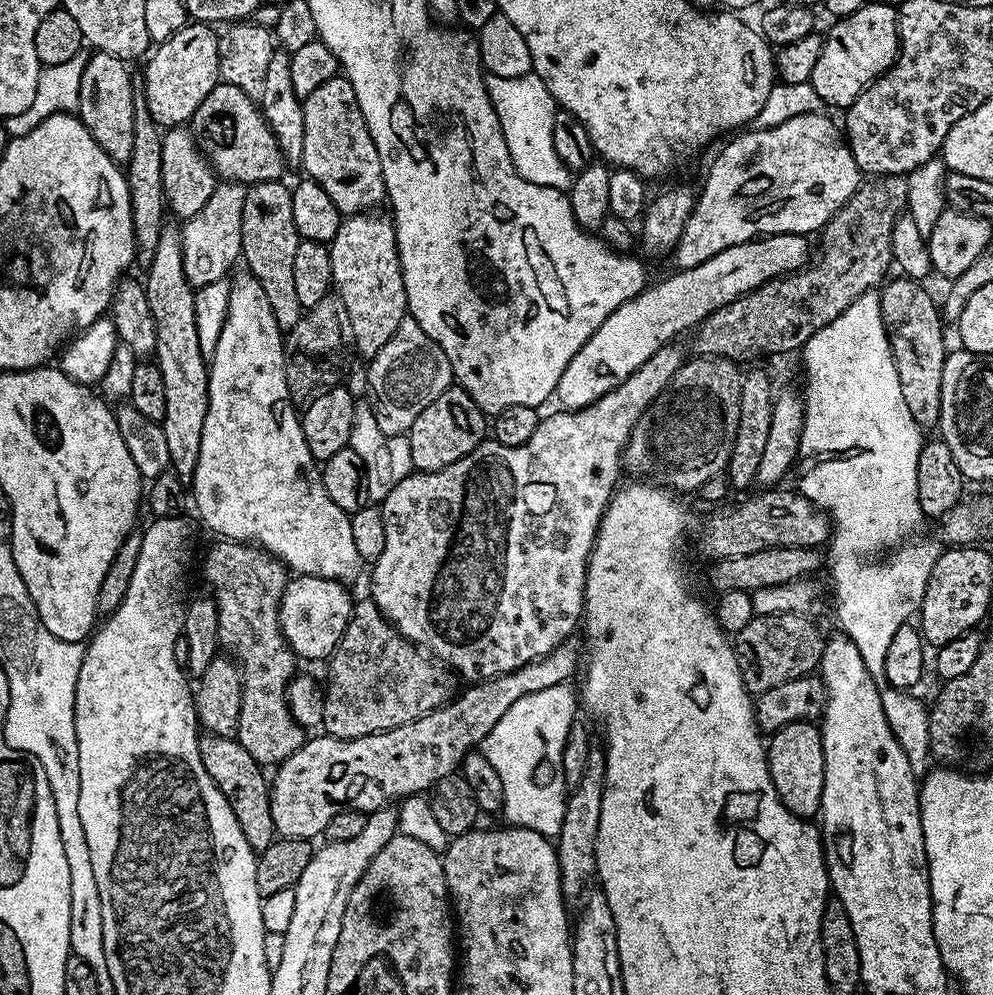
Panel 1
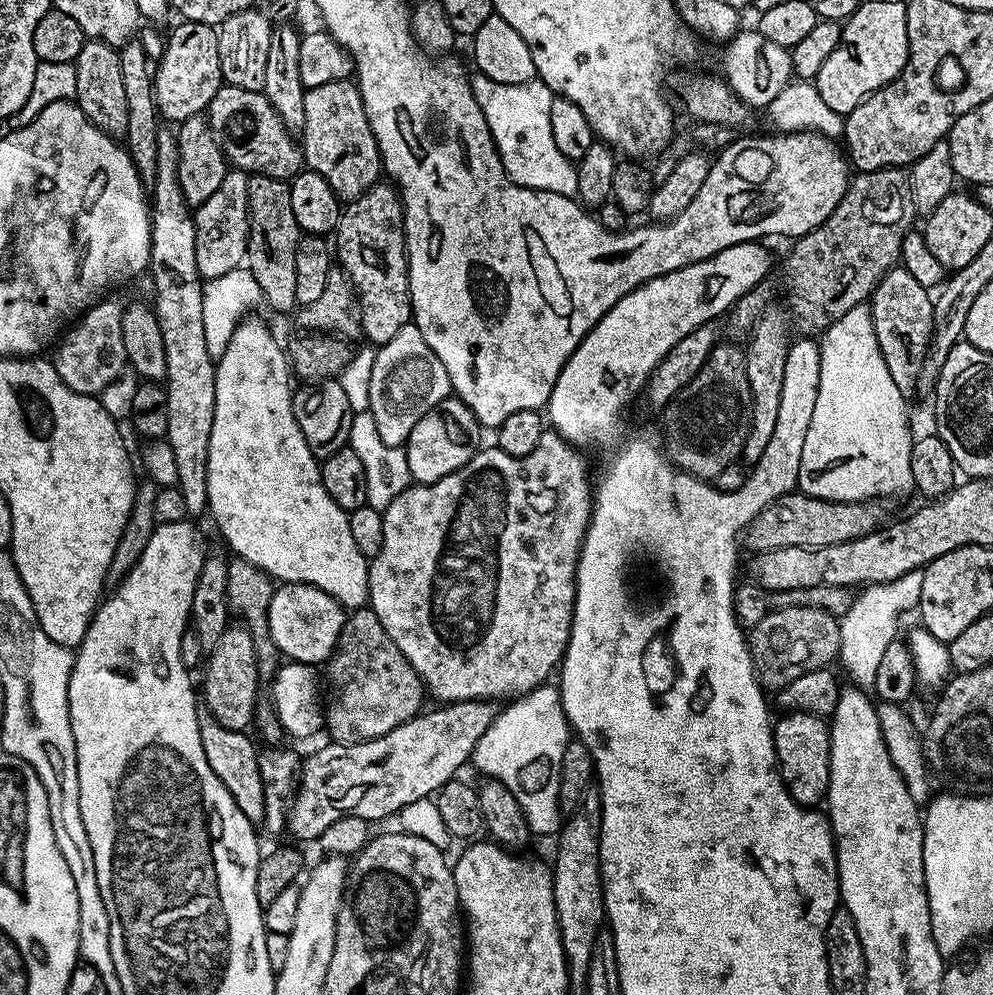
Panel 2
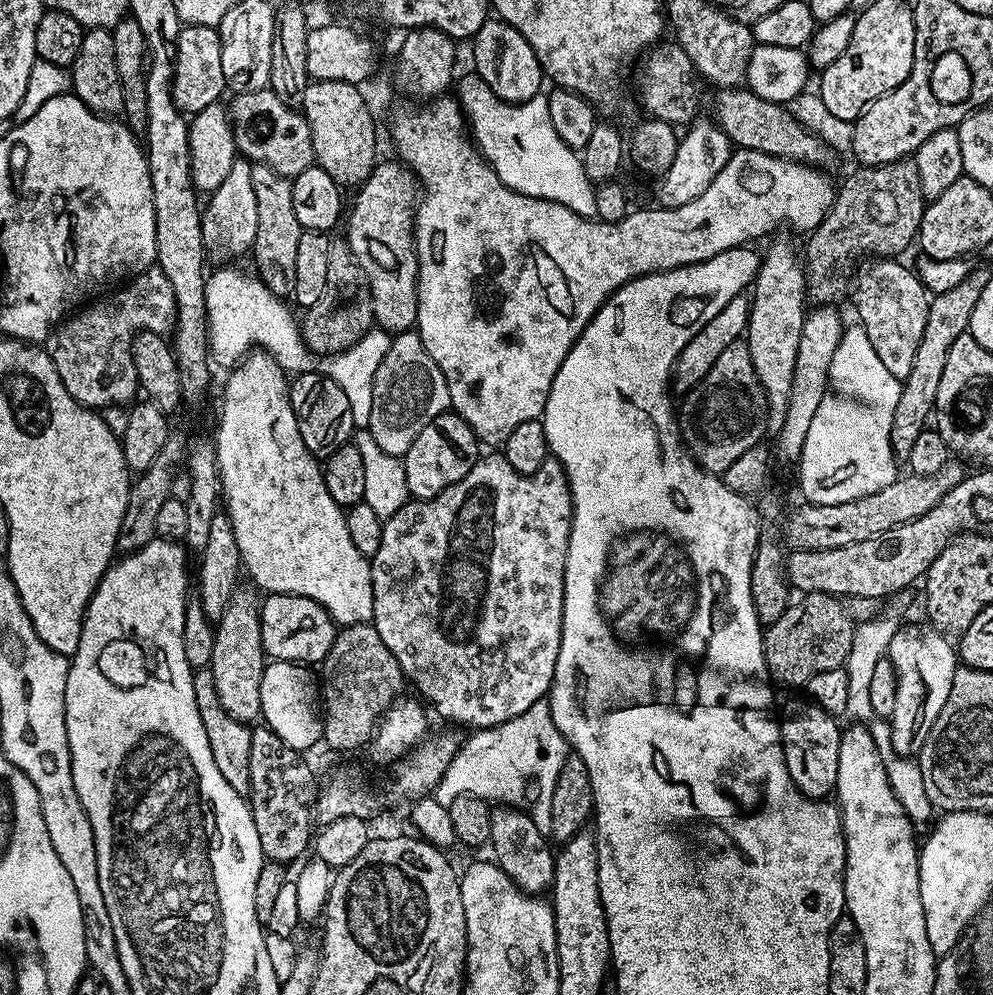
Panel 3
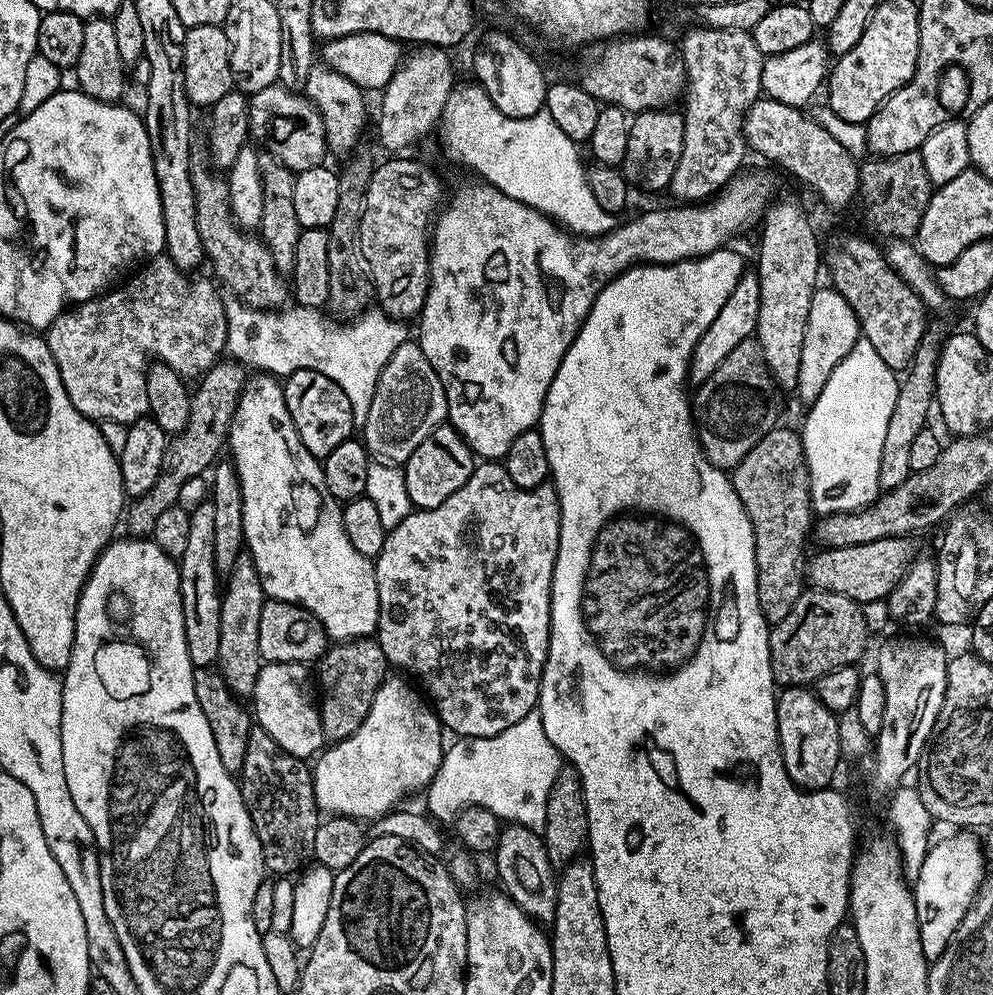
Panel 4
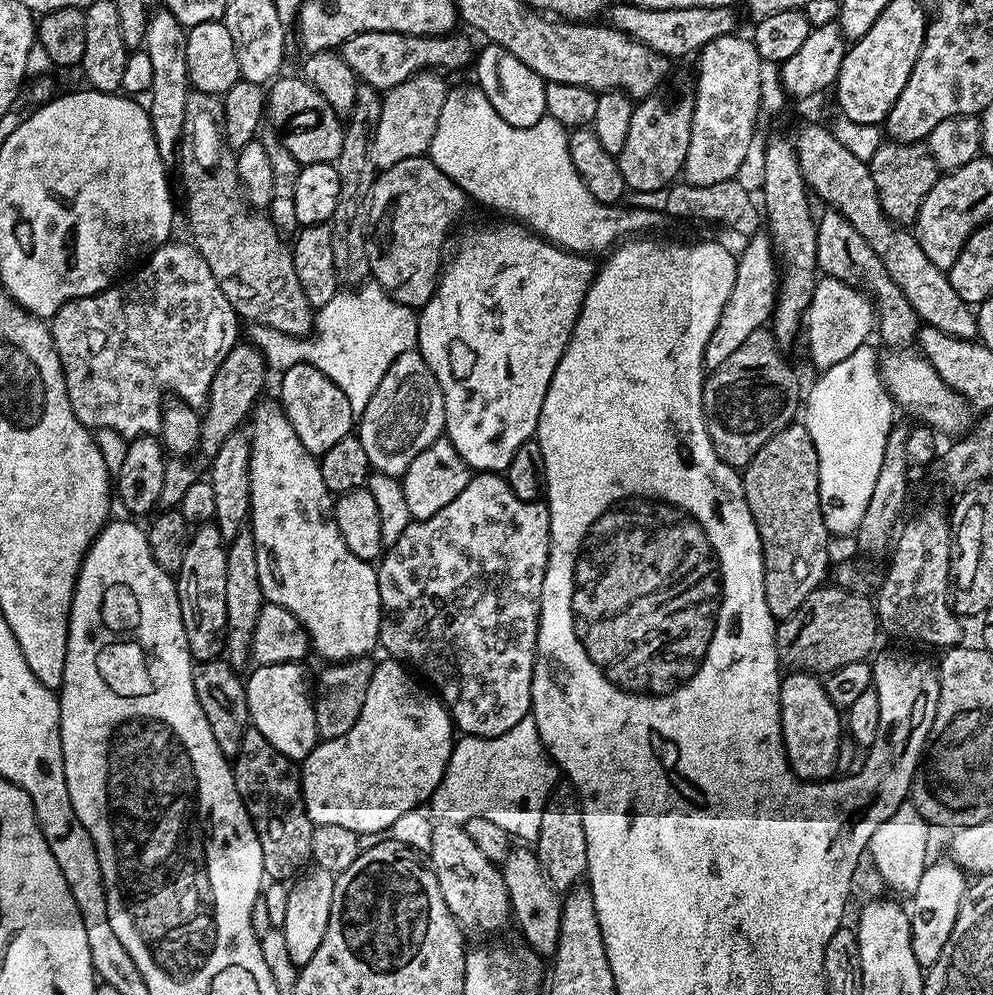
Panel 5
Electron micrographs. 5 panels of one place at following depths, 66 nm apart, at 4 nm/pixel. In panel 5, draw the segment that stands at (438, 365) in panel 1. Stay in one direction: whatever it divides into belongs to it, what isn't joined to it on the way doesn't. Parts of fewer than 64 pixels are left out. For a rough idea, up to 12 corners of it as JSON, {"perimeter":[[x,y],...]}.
{"perimeter":[[419,350],[398,354],[358,417],[379,475],[441,439],[444,399]]}

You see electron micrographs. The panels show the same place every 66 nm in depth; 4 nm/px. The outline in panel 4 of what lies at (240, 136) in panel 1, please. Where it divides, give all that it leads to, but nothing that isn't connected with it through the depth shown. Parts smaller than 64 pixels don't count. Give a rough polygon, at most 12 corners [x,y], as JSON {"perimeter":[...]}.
{"perimeter":[[279,82],[251,93],[253,141],[297,174],[329,155],[316,105]]}

